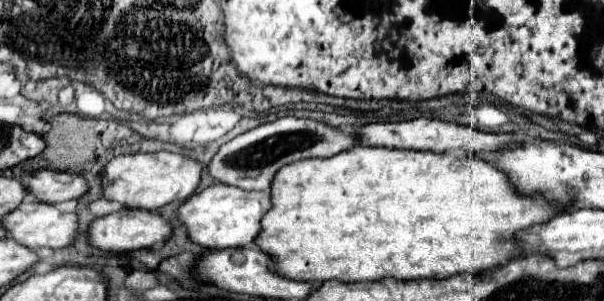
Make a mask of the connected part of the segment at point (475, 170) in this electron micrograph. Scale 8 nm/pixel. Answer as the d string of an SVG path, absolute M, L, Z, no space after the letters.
M353 147L351 151L341 151L341 155L333 155L329 159L307 159L301 163L291 163L289 167L281 167L273 179L271 187L273 207L261 219L261 235L255 239L255 245L261 247L267 255L277 259L277 271L281 275L289 275L289 279L301 279L309 283L341 279L345 283L353 281L381 281L385 277L393 277L397 281L413 281L413 279L447 279L457 273L481 273L493 269L497 265L507 263L517 253L517 245L513 243L513 235L523 231L525 227L545 223L561 209L553 207L553 203L541 199L541 195L525 197L519 195L513 187L509 187L507 175L493 167L491 163L475 157L455 157L447 153L429 153L429 151L407 151L407 149L385 149L385 147Z

